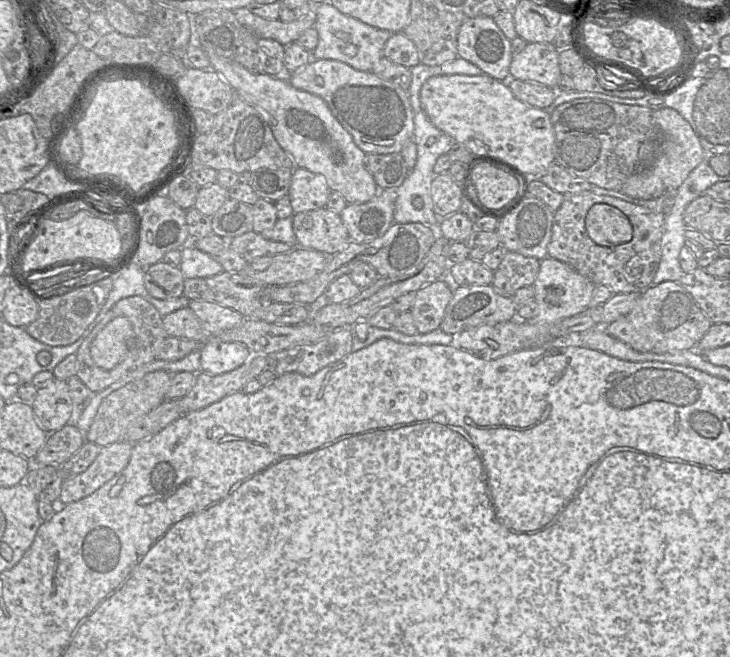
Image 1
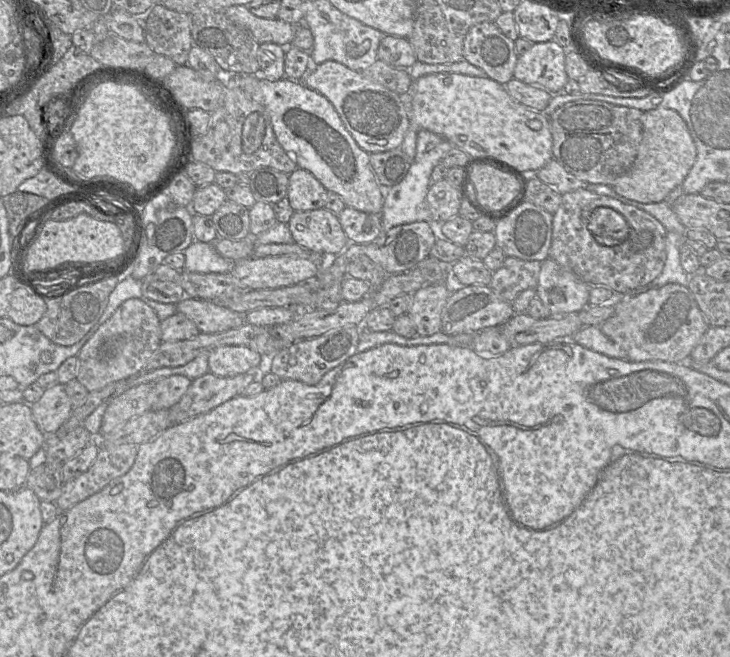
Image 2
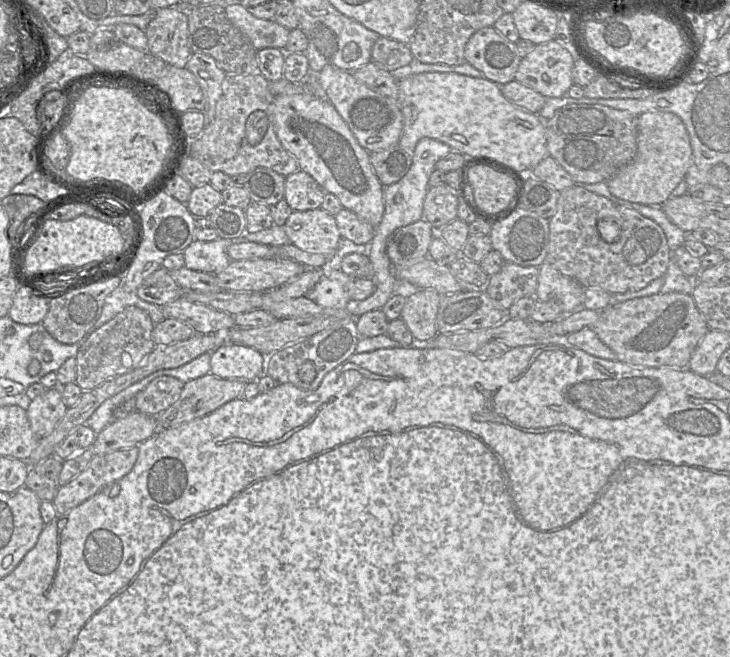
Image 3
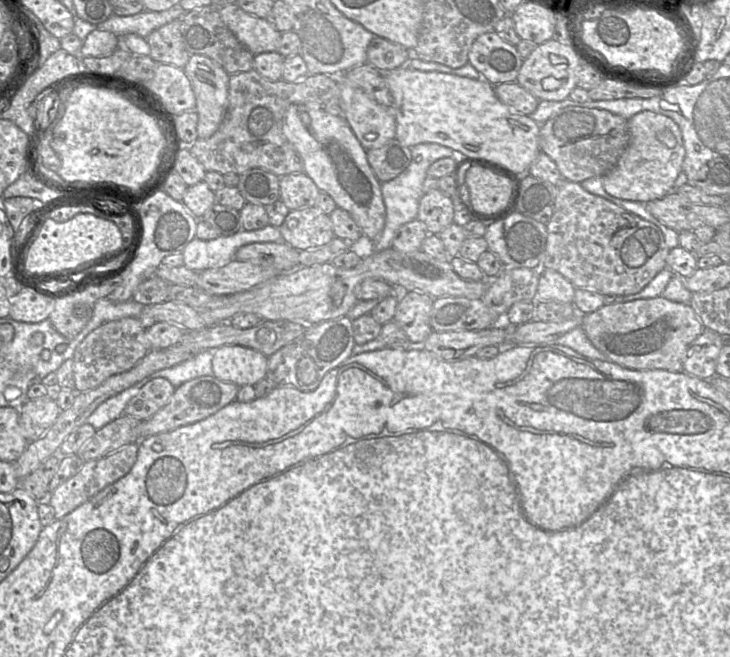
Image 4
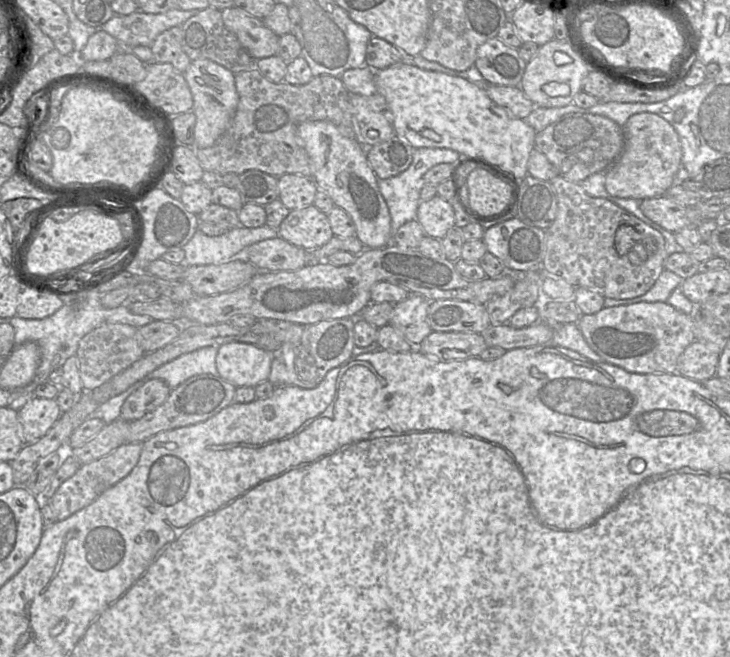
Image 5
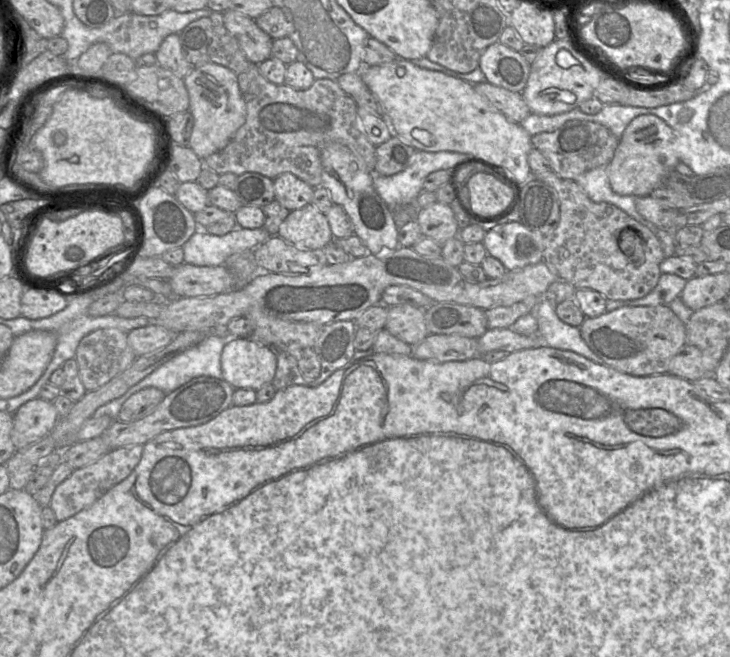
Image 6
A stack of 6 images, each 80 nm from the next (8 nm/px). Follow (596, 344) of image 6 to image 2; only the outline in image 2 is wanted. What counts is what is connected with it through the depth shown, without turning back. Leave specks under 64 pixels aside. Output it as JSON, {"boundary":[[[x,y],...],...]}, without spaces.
{"boundary":[[[669,283],[631,297],[621,297],[611,317],[599,327],[622,348],[632,362],[664,361],[685,363],[710,328],[692,292],[686,286]]]}

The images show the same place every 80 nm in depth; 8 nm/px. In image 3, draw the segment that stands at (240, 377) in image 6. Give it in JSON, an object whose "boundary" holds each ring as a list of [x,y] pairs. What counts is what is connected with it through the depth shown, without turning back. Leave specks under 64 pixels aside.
{"boundary":[[[226,343],[211,352],[210,374],[221,379],[255,381],[265,373],[266,359],[254,348]]]}

